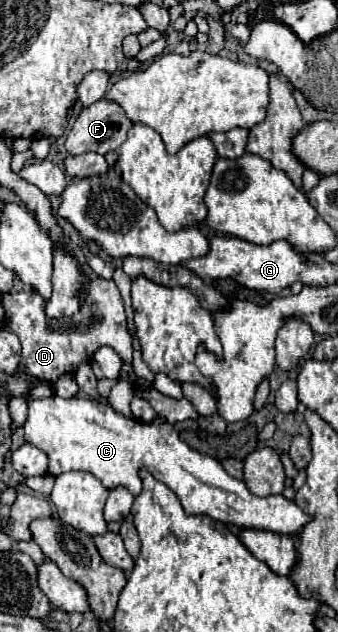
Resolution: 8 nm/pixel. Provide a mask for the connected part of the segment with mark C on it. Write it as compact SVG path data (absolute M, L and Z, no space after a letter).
M58 395L28 401L24 431L26 441L48 455L48 473L54 477L66 471L90 471L106 489L124 485L136 497L140 495L138 471L146 469L154 479L176 493L188 515L208 515L222 523L234 523L236 527L268 529L286 535L298 535L310 521L294 501L288 501L282 495L252 495L244 481L230 477L214 457L190 449L170 423L144 425L142 421L118 415L108 401L82 397L62 399Z

